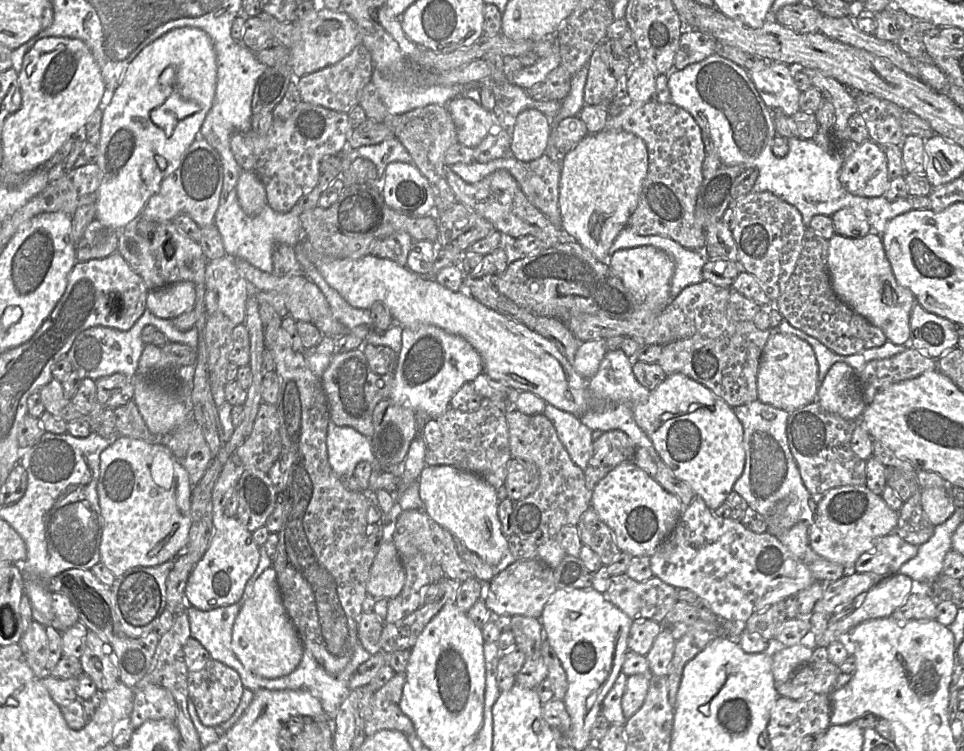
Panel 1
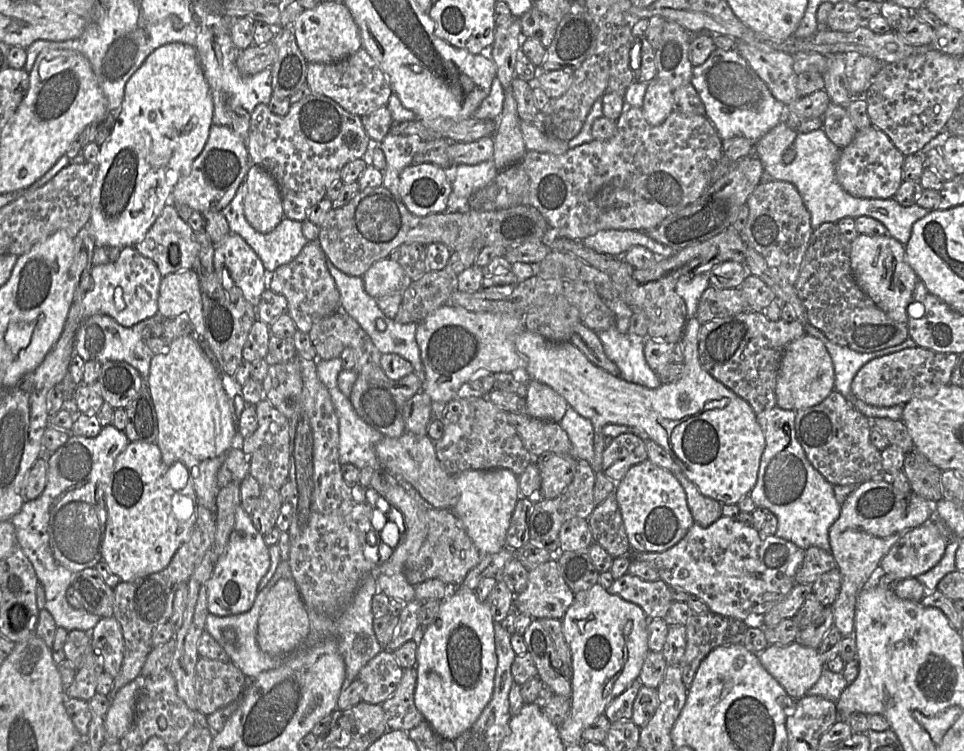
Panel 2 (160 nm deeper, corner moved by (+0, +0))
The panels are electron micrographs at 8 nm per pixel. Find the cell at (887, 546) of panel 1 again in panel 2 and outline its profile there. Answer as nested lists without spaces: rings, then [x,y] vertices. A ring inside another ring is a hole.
[[[934,522],[911,529],[881,559],[879,567],[887,576],[881,576],[880,581],[892,584],[929,571],[943,557],[948,542]]]

